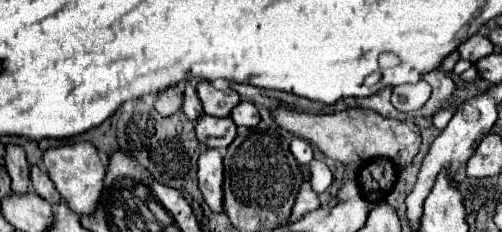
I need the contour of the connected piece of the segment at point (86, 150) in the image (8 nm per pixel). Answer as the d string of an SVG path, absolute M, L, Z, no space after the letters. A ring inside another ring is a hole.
M74 143L74 145L64 145L64 147L52 147L44 153L44 165L48 169L50 179L54 181L58 193L66 199L68 207L78 213L78 215L94 215L102 189L104 189L104 175L106 169L100 163L98 151L92 143Z

